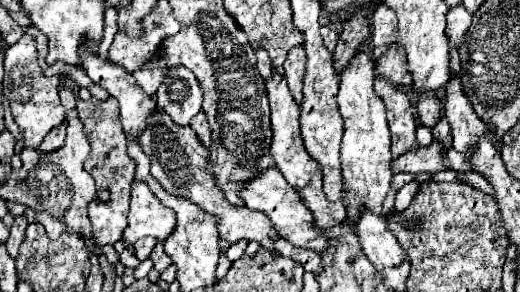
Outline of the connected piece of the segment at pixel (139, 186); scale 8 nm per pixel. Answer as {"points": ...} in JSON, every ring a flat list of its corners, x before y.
{"points":[[134,182,130,196,128,226,122,234,124,244,134,246,134,242,146,236,166,240,174,226,176,226,174,212,162,206,160,200,152,194,152,190,144,182]]}

